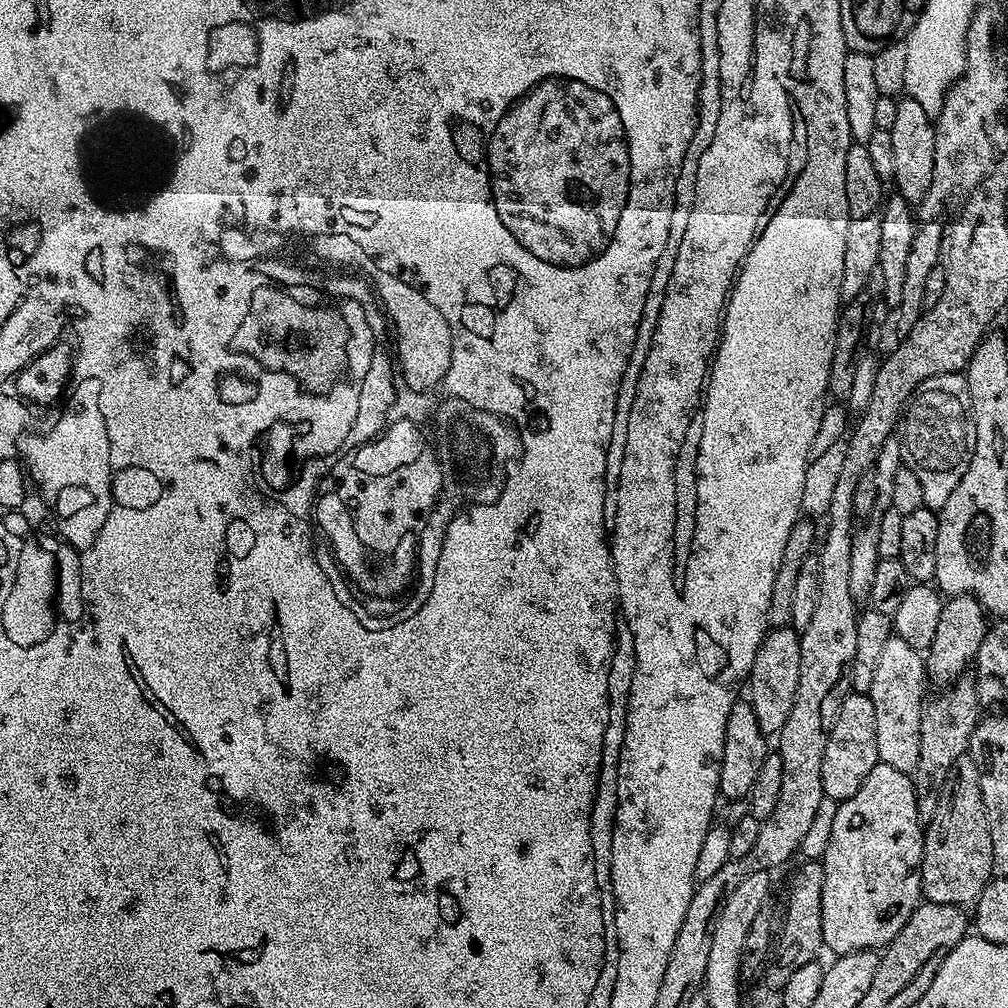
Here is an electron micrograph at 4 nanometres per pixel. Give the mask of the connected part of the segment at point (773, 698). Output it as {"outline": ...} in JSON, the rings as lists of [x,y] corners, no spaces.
{"outline":[[[791,626],[765,632],[764,641],[758,646],[758,654],[746,677],[746,700],[751,704],[754,716],[758,718],[758,726],[765,734],[778,734],[782,726],[786,726],[786,718],[790,718],[790,706],[794,706],[801,670],[800,633]]]}

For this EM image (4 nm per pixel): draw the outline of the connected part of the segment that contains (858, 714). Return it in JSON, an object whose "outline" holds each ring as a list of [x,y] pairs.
{"outline":[[[849,691],[832,723],[832,729],[826,742],[826,754],[822,754],[822,790],[829,801],[848,800],[858,794],[858,786],[866,782],[866,774],[880,763],[878,758],[878,722],[874,722],[874,702],[863,692]]]}

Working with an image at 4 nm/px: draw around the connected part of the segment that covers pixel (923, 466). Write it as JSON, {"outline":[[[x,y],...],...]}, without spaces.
{"outline":[[[951,372],[926,378],[908,399],[898,428],[902,464],[918,477],[924,507],[939,510],[946,506],[946,498],[954,494],[954,486],[966,474],[975,437],[967,375]]]}

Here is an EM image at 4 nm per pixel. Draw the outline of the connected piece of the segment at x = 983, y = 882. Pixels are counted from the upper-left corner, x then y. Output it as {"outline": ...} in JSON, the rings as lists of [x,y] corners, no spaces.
{"outline":[[[965,754],[954,762],[940,795],[938,810],[934,810],[934,818],[927,821],[924,830],[920,891],[930,904],[972,906],[993,876],[990,826],[982,802],[980,766],[971,755]]]}

